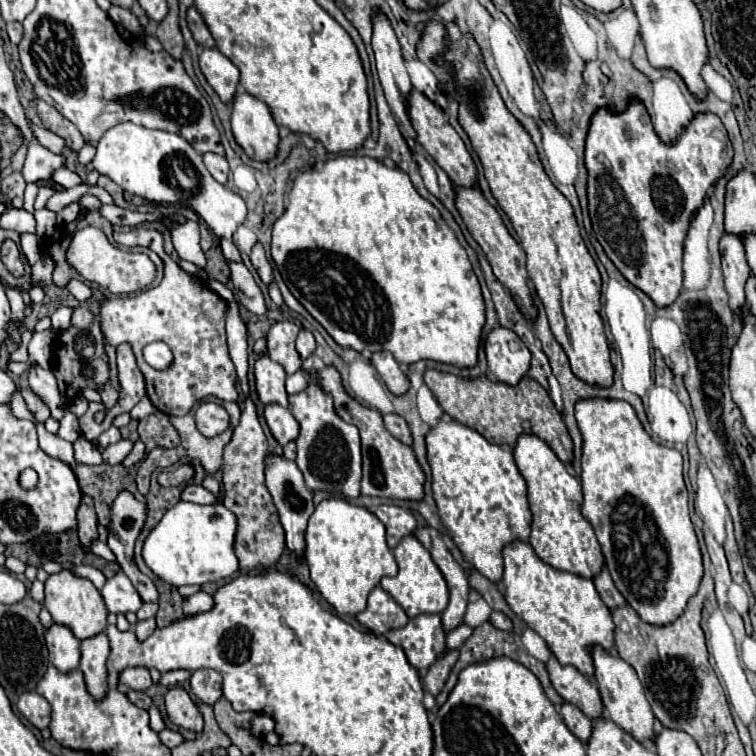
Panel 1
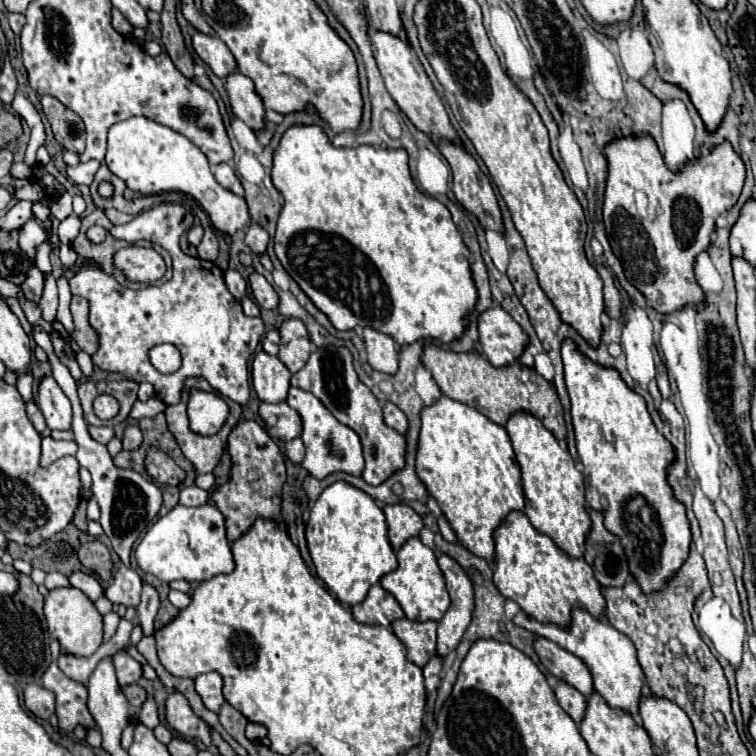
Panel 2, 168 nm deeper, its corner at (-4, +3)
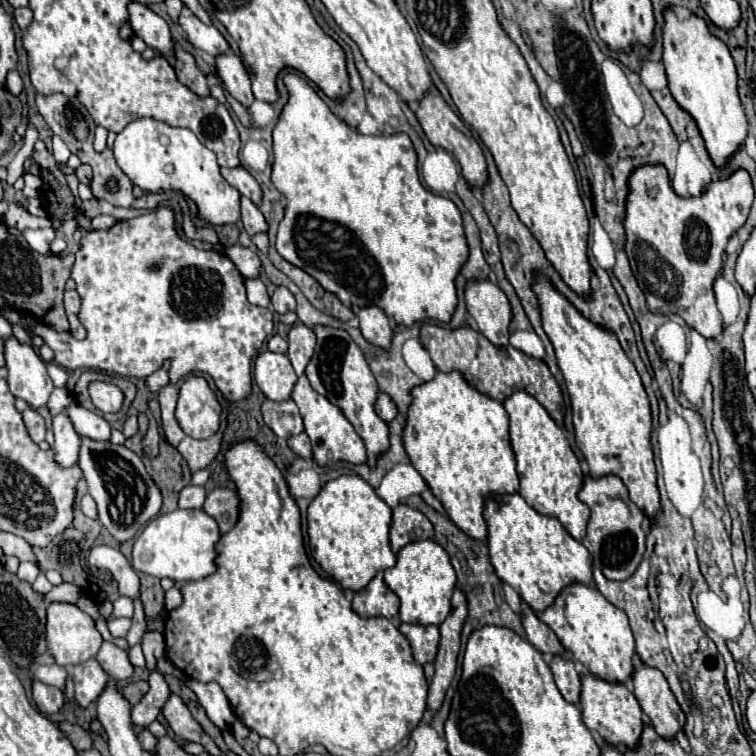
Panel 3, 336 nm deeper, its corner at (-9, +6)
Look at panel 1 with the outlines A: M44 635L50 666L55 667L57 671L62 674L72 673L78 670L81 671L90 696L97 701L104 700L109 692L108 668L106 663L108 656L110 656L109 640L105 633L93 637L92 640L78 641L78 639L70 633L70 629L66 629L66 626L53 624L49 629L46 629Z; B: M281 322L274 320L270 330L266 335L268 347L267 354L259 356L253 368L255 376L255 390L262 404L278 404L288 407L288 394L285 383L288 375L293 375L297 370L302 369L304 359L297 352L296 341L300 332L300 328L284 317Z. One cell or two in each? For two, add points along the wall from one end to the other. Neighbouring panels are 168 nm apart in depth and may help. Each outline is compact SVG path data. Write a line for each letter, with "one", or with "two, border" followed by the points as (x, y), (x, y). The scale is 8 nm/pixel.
A: two, border (80, 641), (80, 655), (79, 669)
B: two, border (267, 353), (278, 363), (288, 374)

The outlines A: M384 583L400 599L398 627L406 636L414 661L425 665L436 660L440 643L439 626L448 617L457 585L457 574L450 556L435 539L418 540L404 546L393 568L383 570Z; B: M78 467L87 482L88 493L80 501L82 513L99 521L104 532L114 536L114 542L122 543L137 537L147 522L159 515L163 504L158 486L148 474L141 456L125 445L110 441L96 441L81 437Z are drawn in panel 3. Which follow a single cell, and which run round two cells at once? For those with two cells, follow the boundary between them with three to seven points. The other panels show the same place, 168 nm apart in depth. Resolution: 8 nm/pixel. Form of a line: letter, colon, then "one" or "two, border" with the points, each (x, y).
A: two, border (398, 623), (432, 624), (438, 627)
B: two, border (89, 492), (96, 506), (97, 519)

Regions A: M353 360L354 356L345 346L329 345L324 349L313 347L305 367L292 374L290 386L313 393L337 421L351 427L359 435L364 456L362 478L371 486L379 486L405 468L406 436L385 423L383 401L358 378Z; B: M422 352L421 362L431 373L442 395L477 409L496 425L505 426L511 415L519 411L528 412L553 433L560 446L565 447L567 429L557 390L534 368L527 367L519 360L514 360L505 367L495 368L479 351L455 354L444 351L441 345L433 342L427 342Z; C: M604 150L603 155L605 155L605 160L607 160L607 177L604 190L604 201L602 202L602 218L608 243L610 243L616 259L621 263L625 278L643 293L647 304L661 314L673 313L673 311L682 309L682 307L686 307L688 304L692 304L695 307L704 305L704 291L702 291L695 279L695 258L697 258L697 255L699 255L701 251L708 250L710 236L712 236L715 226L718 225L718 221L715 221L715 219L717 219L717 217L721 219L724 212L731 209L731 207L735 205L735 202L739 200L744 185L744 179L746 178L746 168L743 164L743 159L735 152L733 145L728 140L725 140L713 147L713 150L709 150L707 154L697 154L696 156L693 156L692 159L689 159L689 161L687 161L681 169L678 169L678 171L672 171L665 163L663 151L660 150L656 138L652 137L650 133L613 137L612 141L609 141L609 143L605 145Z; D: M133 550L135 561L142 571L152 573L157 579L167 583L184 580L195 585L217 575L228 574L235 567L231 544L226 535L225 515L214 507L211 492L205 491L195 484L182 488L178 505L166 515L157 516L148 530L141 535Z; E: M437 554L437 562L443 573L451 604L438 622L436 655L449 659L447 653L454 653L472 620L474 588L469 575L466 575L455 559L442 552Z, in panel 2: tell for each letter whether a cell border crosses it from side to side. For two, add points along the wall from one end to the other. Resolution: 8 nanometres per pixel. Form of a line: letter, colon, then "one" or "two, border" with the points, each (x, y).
A: one
B: one
C: one
D: two, border (210, 501), (199, 506), (178, 504)
E: one

